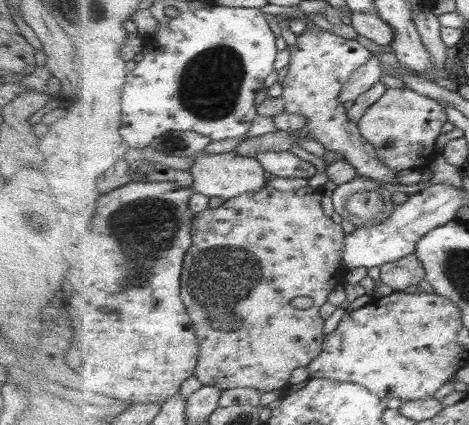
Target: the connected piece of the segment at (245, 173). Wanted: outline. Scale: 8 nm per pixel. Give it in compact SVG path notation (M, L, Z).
M201 152L194 157L189 173L194 178L191 185L195 192L208 197L224 197L226 200L261 190L268 178L264 166L254 156L240 155L236 152L208 153Z

